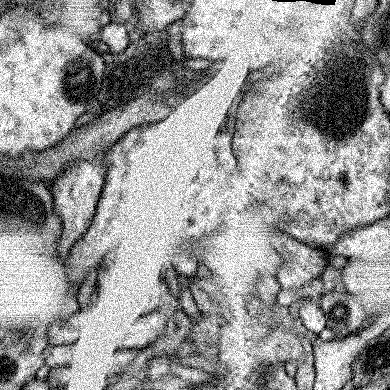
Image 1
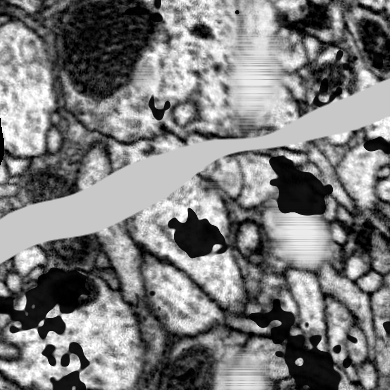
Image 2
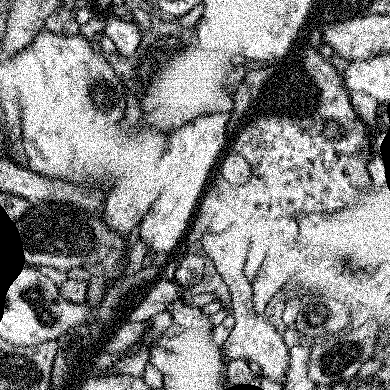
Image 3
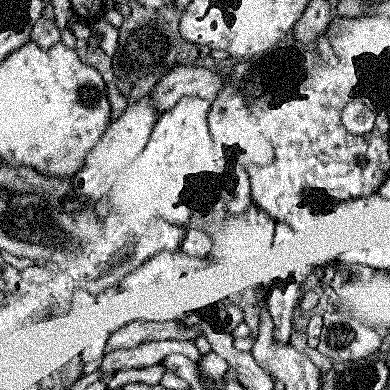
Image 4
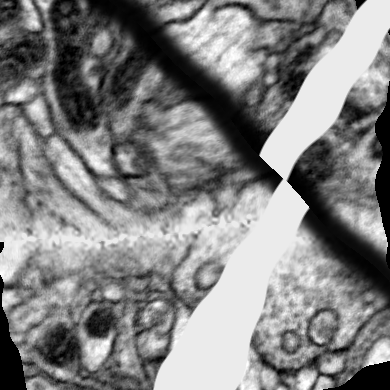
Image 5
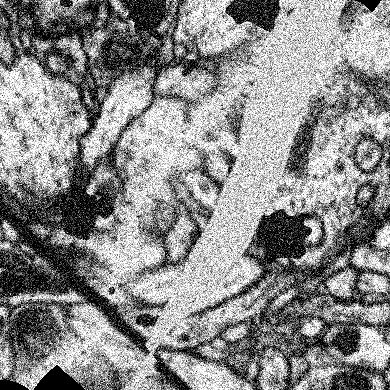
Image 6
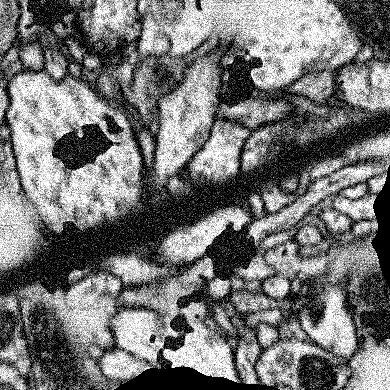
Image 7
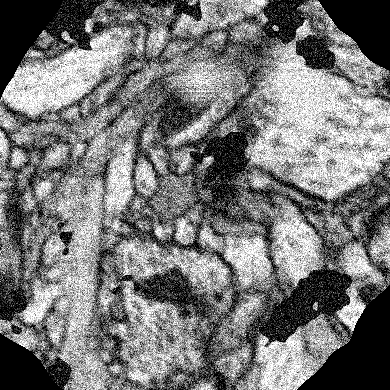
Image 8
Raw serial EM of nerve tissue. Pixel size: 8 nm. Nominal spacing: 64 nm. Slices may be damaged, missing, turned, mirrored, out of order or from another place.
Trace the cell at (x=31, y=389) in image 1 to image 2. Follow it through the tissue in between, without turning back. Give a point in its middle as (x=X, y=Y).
(x=367, y=374)

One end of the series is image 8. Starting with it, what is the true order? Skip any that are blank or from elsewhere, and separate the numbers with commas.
8, 7, 6, 5, 4, 3, 2, 1

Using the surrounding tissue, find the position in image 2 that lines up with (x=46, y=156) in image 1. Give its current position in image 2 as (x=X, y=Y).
(x=146, y=332)

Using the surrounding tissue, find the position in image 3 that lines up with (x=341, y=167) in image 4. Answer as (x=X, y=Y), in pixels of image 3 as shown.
(x=317, y=182)

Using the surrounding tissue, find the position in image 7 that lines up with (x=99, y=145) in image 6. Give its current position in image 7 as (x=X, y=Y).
(x=156, y=189)

